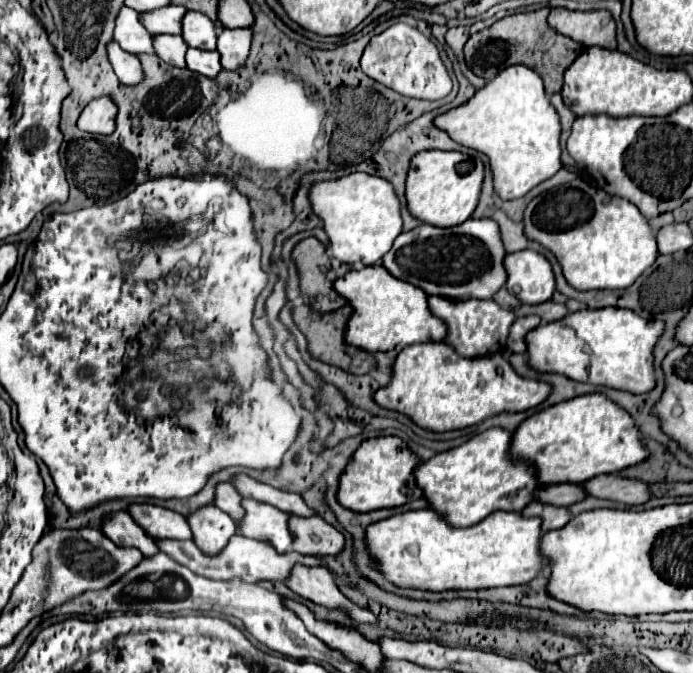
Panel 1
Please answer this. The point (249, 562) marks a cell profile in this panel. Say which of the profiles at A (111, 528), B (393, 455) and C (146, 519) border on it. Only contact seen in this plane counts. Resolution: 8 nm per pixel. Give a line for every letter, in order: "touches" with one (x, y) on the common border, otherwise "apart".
A: touches (156, 545)
B: apart
C: touches (172, 539)

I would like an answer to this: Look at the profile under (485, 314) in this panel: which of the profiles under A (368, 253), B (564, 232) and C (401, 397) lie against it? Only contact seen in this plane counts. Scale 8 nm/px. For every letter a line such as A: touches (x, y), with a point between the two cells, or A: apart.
A: apart
B: apart
C: touches (468, 357)

